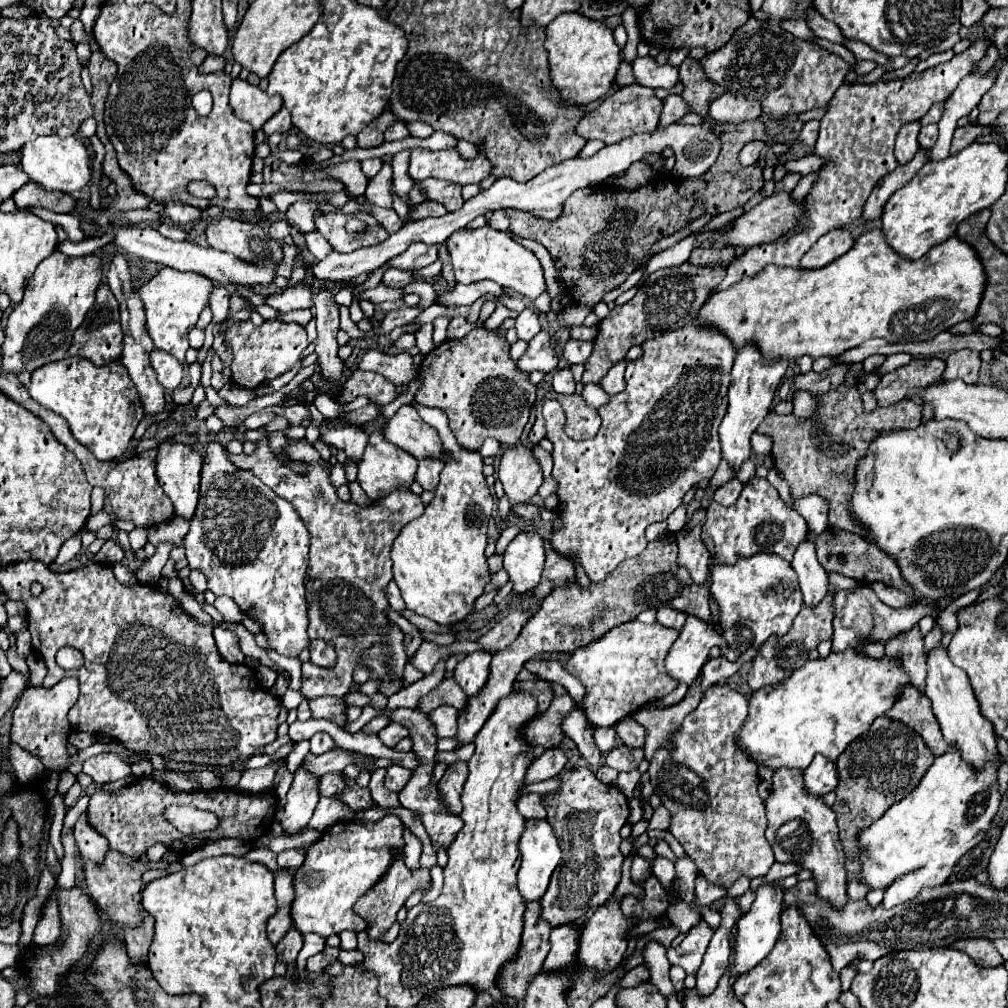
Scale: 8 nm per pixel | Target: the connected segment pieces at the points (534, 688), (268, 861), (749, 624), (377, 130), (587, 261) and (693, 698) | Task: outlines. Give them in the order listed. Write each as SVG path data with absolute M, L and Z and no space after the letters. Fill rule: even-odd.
M540 679L540 681L514 681L514 691L532 693L538 701L538 711L546 711L552 703L552 689L550 689L550 683L544 679Z
M256 847L256 849L250 849L248 851L248 861L254 861L254 863L262 863L266 865L272 873L278 873L280 867L276 863L276 853L268 847Z
M756 553L748 559L740 559L734 567L728 565L716 565L712 567L712 585L710 593L720 609L720 631L730 649L744 653L750 647L760 647L770 635L786 635L788 629L792 627L794 617L802 609L802 593L796 583L796 573L792 571L790 563L780 559L778 555L772 553Z
M386 109L380 113L380 117L376 117L364 131L360 131L356 135L358 139L358 147L378 147L384 141L384 131L388 127L388 123L394 123L396 117Z
M754 119L730 127L722 125L714 127L714 131L722 141L722 149L716 163L700 177L680 179L666 173L634 191L596 191L592 187L584 187L566 199L562 215L554 221L540 219L518 209L504 209L510 219L510 231L542 243L550 251L564 291L572 297L572 301L580 307L594 307L606 291L624 283L628 275L640 267L640 263L648 261L654 243L690 225L694 205L700 203L704 207L702 215L722 213L726 207L734 209L744 205L758 189L764 187L760 167L742 167L738 163L738 151L748 141L768 141L764 121ZM598 235L602 239L594 241Z
M694 683L688 691L688 695L674 707L666 707L666 709L656 709L656 711L646 711L640 709L638 713L634 713L634 719L640 725L646 727L648 731L648 739L644 745L644 753L646 759L650 761L654 751L660 747L672 747L672 733L680 729L682 721L686 719L688 713L692 713L694 707L698 707L702 695L700 695L700 687Z

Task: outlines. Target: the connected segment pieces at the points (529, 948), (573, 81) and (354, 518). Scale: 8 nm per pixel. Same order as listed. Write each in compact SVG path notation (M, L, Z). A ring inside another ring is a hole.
M530 901L524 913L524 933L516 963L508 963L508 967L504 967L504 975L500 977L506 995L524 999L528 985L534 981L534 975L542 971L546 953L550 949L550 929L552 927L542 917L540 901Z
M580 13L558 15L546 27L544 49L548 51L550 81L558 91L562 105L584 107L602 99L610 91L620 65L620 47L612 37L612 29L608 29L604 23L588 19Z
M268 435L260 441L256 441L256 449L252 455L240 453L232 457L232 463L240 469L250 469L256 477L260 477L276 495L290 501L298 515L302 517L308 533L310 533L310 567L308 567L308 581L306 581L306 599L308 599L308 637L310 639L322 639L330 645L334 645L338 661L334 669L324 672L316 672L317 666L310 660L302 664L302 687L300 693L307 699L322 696L344 697L348 693L348 687L352 685L352 671L354 667L364 659L368 649L376 645L384 635L380 633L380 627L390 627L392 621L388 619L388 599L386 599L386 587L392 581L392 561L390 561L390 549L394 539L398 537L400 529L410 523L412 519L420 517L424 511L424 503L420 495L412 493L410 489L396 489L388 493L382 499L372 501L368 507L360 507L356 503L340 501L336 495L336 487L330 481L330 469L332 465L328 461L310 461L306 463L306 473L292 471L292 459L284 453L274 455Z

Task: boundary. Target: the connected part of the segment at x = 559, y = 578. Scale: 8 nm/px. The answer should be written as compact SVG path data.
M544 539L544 547L546 547L546 567L542 573L542 581L540 585L532 591L532 597L542 601L546 595L550 595L556 587L564 587L566 583L570 585L572 581L576 581L576 565L570 557L564 555L556 555L556 551L552 549L550 541Z

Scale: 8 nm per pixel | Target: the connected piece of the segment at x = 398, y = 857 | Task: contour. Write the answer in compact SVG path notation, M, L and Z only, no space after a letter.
M396 849L394 851L394 861L390 863L388 871L382 875L382 879L370 889L366 891L354 905L354 911L366 919L368 923L368 929L366 929L366 935L368 939L372 941L382 941L382 935L392 927L392 923L396 921L396 913L398 909L406 903L406 899L412 895L412 891L416 891L418 887L424 887L430 883L430 875L428 871L412 871L406 867L404 863L404 853L402 849Z

